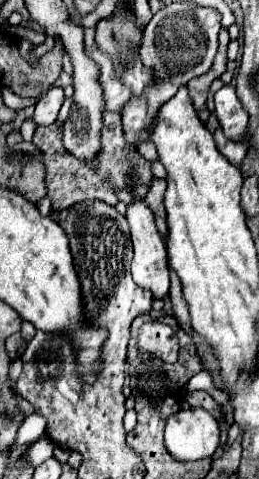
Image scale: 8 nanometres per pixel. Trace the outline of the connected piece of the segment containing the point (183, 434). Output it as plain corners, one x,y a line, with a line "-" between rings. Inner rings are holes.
202,407
178,411
166,419
164,445
180,461
198,461
214,455
218,441
218,421

